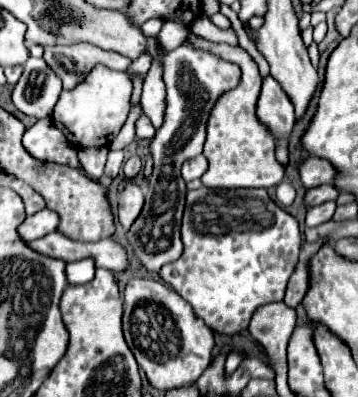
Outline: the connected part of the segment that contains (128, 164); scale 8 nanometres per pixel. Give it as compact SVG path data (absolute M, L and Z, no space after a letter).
M133 156L133 158L129 158L129 160L125 160L125 164L123 164L123 174L127 176L127 178L133 178L133 176L137 176L139 172L141 172L141 160L139 160L139 156Z

